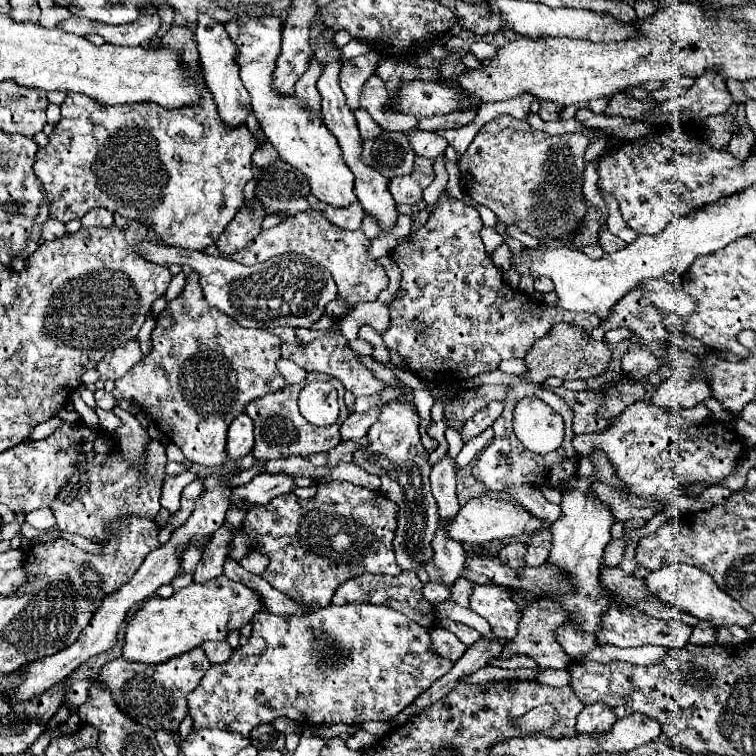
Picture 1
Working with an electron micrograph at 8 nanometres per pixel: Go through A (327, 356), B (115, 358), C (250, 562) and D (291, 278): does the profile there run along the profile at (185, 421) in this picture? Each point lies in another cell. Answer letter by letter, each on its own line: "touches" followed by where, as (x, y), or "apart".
A: touches (280, 349)
B: touches (130, 368)
C: apart
D: touches (221, 310)

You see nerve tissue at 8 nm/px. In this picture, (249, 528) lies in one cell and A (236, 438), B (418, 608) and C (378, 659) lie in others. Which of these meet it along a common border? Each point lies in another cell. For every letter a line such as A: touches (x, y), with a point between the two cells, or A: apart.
A: apart
B: touches (358, 576)
C: touches (323, 606)

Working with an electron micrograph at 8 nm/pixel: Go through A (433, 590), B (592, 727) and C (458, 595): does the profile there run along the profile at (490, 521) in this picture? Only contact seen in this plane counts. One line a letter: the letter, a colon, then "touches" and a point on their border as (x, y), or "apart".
A: apart
B: apart
C: apart

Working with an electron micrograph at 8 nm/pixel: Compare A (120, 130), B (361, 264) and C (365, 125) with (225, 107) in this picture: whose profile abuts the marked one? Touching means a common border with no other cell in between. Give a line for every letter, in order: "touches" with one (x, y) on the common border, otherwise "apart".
A: touches (216, 105)
B: apart
C: apart

